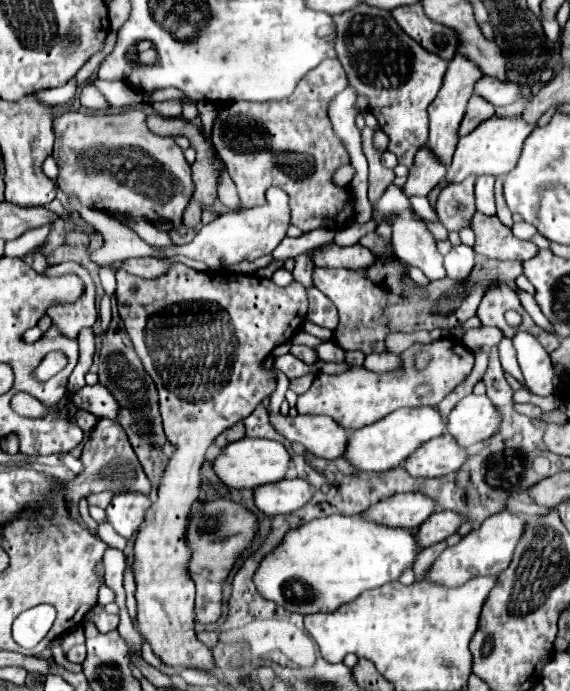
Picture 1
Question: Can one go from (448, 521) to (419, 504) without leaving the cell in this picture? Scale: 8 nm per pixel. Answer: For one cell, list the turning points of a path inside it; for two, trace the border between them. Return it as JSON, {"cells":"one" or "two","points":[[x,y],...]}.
{"cells":"two","points":[[413,531],[416,531],[427,519],[429,519],[429,517],[435,511],[437,511],[438,508]]}

